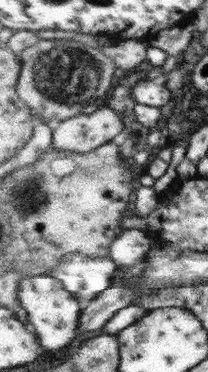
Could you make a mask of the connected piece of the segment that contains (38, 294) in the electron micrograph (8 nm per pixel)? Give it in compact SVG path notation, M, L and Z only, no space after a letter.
M36 275L18 279L17 295L19 305L26 311L28 322L33 325L36 333L42 337L42 345L50 351L68 349L81 331L81 315L85 304L73 296L65 288L63 281L51 275Z

